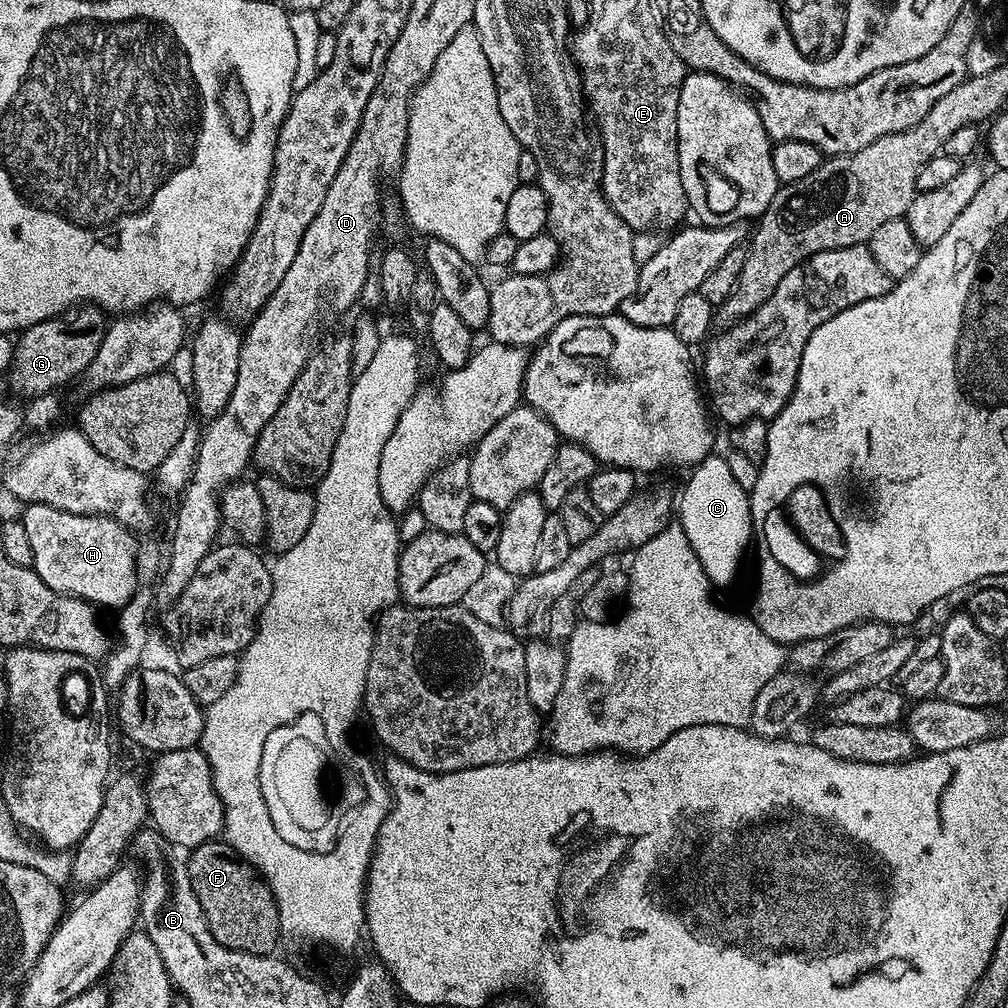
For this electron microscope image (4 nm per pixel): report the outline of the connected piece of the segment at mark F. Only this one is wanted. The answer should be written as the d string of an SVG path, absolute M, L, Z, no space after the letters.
M223 839L207 840L191 849L186 856L186 867L190 886L198 898L198 906L202 906L202 914L206 918L206 926L222 946L235 952L245 952L255 956L271 956L277 951L282 933L280 931L280 911L276 905L276 895L257 872L253 864L248 864Z

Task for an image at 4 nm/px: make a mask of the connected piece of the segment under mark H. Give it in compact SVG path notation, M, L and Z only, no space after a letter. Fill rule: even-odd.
M29 504L23 510L32 567L50 590L77 596L101 609L119 610L129 604L138 590L138 547L129 529L108 516L70 514L45 504Z

